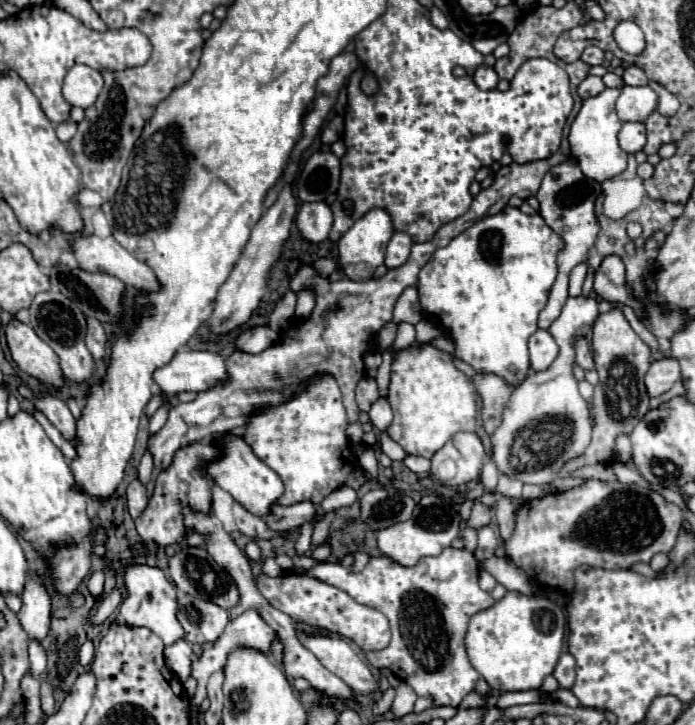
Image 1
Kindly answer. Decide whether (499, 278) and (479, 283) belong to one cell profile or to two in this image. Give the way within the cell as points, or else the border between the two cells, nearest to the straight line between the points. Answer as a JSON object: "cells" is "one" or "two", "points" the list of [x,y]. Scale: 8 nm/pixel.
{"cells":"one","points":[[488,278]]}

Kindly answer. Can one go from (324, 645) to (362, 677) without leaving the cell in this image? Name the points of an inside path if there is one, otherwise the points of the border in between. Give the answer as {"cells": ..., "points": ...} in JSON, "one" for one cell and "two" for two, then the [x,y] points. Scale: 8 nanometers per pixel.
{"cells":"one","points":[[345,665]]}

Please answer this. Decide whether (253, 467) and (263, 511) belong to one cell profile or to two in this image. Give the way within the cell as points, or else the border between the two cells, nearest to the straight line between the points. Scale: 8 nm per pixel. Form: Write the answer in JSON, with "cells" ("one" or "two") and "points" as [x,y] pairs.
{"cells":"one","points":[[246,475]]}

